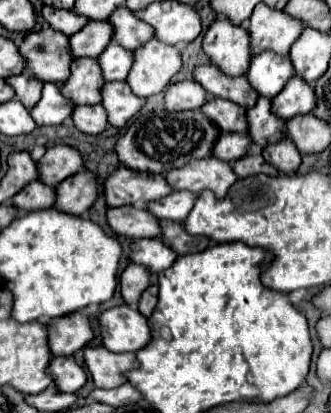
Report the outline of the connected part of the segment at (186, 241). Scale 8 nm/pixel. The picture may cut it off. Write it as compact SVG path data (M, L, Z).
M161 221L161 237L159 237L169 249L173 249L177 255L187 255L187 253L199 253L209 247L207 237L193 237L187 235L181 223L171 223L171 221Z

